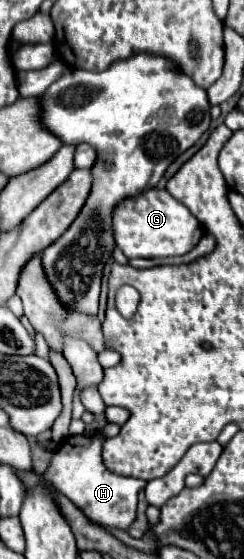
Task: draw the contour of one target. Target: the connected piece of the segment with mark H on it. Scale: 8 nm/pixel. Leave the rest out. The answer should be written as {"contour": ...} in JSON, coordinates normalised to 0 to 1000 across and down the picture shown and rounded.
{"contour":[[[324,778],[324,796],[299,782],[258,785],[234,807],[217,807],[209,828],[184,843],[184,857],[209,860],[217,871],[250,878],[275,893],[291,893],[373,932],[430,943],[529,950],[561,921],[561,886],[602,868],[602,860],[439,843],[414,821],[414,796],[422,785],[357,778]]]}

